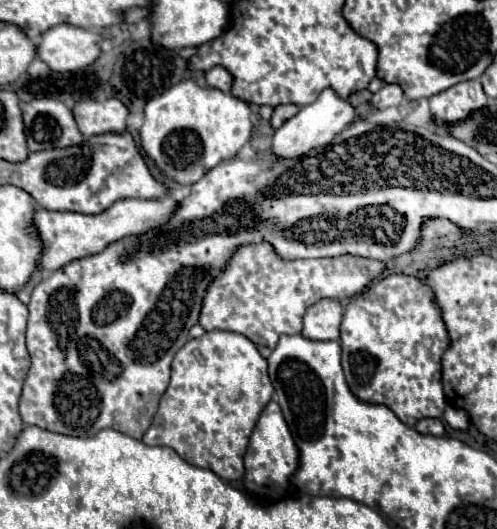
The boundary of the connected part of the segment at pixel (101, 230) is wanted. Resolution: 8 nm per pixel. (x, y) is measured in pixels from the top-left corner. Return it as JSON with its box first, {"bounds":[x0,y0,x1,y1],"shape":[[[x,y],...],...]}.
{"bounds":[33,196,177,272],"shape":[[[165,196],[161,200],[117,200],[111,208],[95,216],[77,214],[77,212],[51,212],[45,208],[35,208],[33,226],[41,242],[41,258],[37,260],[37,268],[45,272],[53,272],[53,270],[63,268],[63,264],[69,264],[71,260],[101,252],[107,244],[127,234],[131,236],[131,234],[149,232],[161,226],[163,222],[167,222],[175,206],[177,204],[169,196]]]}

